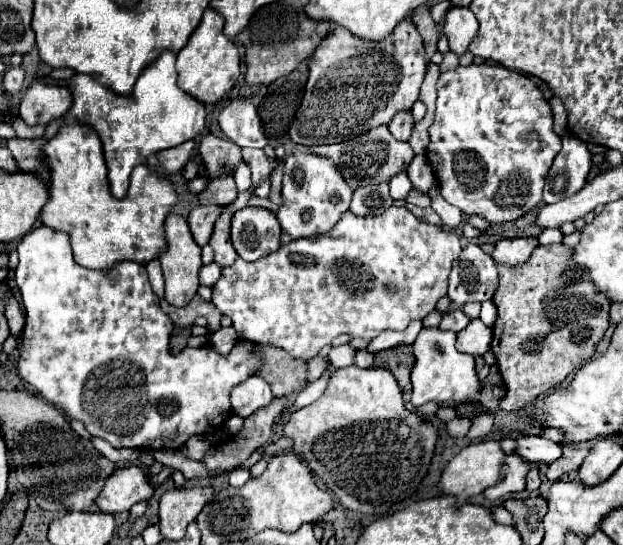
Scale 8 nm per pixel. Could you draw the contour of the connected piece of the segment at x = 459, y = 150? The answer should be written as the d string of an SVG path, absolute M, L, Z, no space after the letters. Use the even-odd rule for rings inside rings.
M469 64L469 66L459 66L455 70L449 70L449 72L443 72L437 80L437 108L435 108L435 122L431 124L429 128L429 134L431 134L431 142L427 146L427 160L431 162L433 170L435 170L435 176L439 180L439 188L441 188L441 196L449 202L449 204L455 204L463 214L471 216L471 214L477 214L481 218L485 218L487 222L491 224L503 224L503 222L515 222L519 218L523 218L527 212L535 210L543 196L543 186L545 186L545 176L547 176L547 170L551 168L551 162L555 160L555 154L559 154L561 150L561 138L553 132L553 114L551 114L551 106L549 102L543 98L541 90L537 88L537 84L527 78L525 74L517 72L517 70L509 70L505 66L493 66L493 64ZM535 132L537 138L529 138L529 134Z

